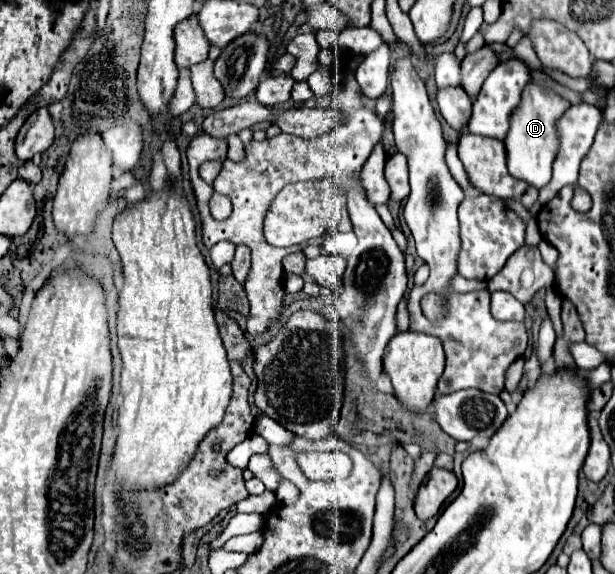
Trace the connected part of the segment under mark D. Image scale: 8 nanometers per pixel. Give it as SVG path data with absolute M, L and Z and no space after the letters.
M532 80L524 92L520 104L514 108L510 116L510 130L504 140L506 144L506 160L508 160L508 170L514 178L524 180L538 190L550 182L552 176L552 164L556 160L558 148L560 148L560 138L556 130L556 120L570 108L570 102L556 94L552 88L544 86L538 80Z

